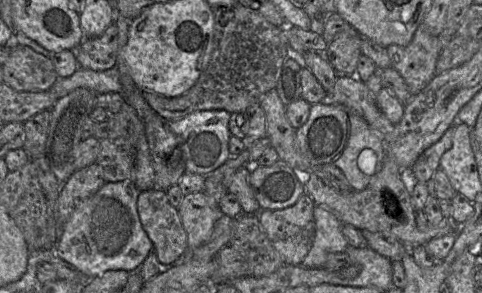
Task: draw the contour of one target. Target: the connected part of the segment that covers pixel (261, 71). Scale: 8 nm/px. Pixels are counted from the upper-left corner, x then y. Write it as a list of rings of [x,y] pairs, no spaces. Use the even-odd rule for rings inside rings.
[[[238,2],[232,7],[213,7],[212,12],[212,51],[196,83],[184,94],[171,98],[141,91],[146,103],[165,121],[180,120],[204,110],[243,113],[248,107],[259,104],[261,97],[275,88],[281,66],[291,55],[285,31],[258,12]]]

